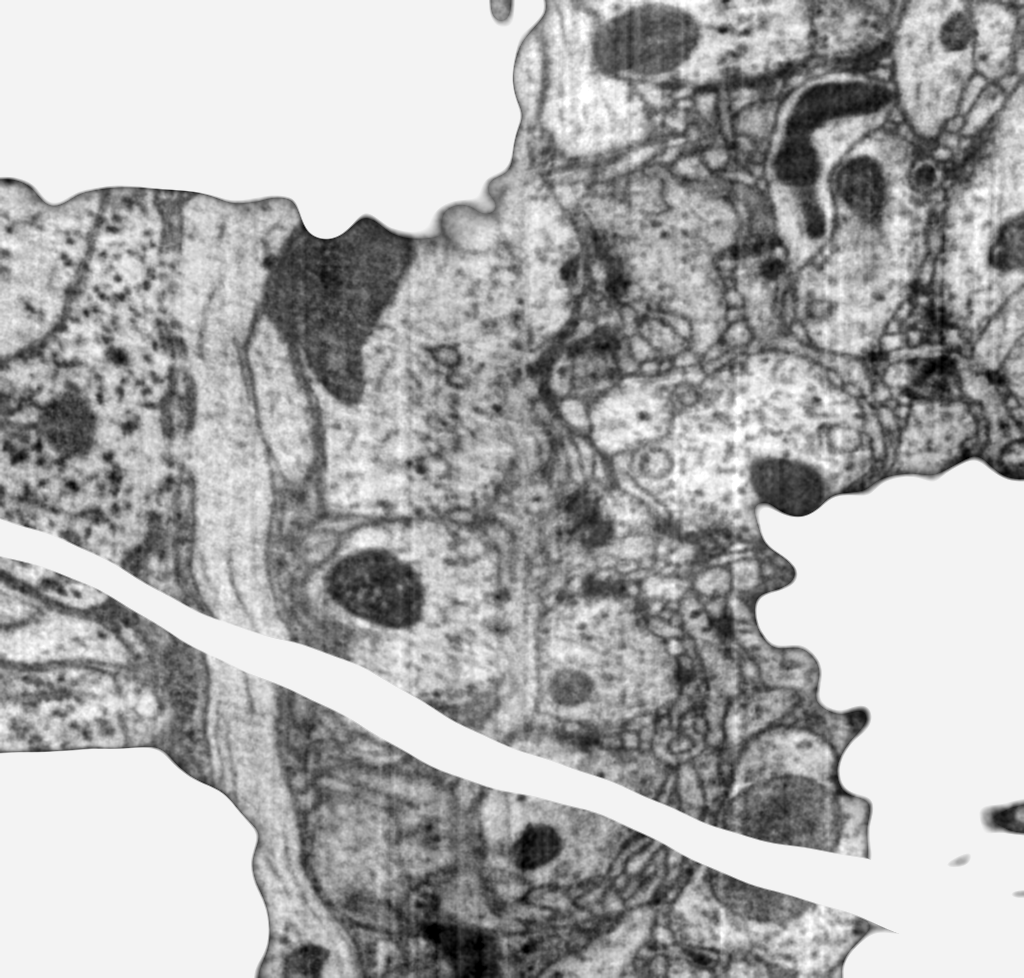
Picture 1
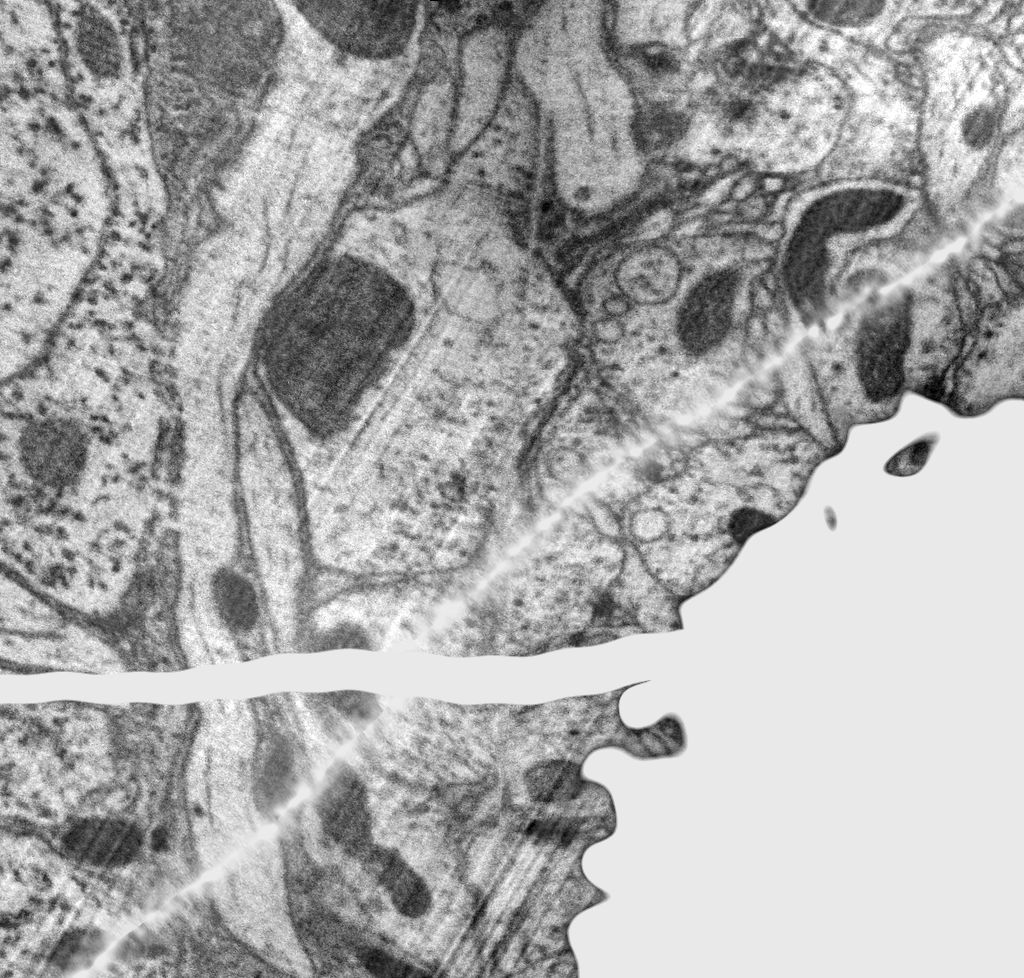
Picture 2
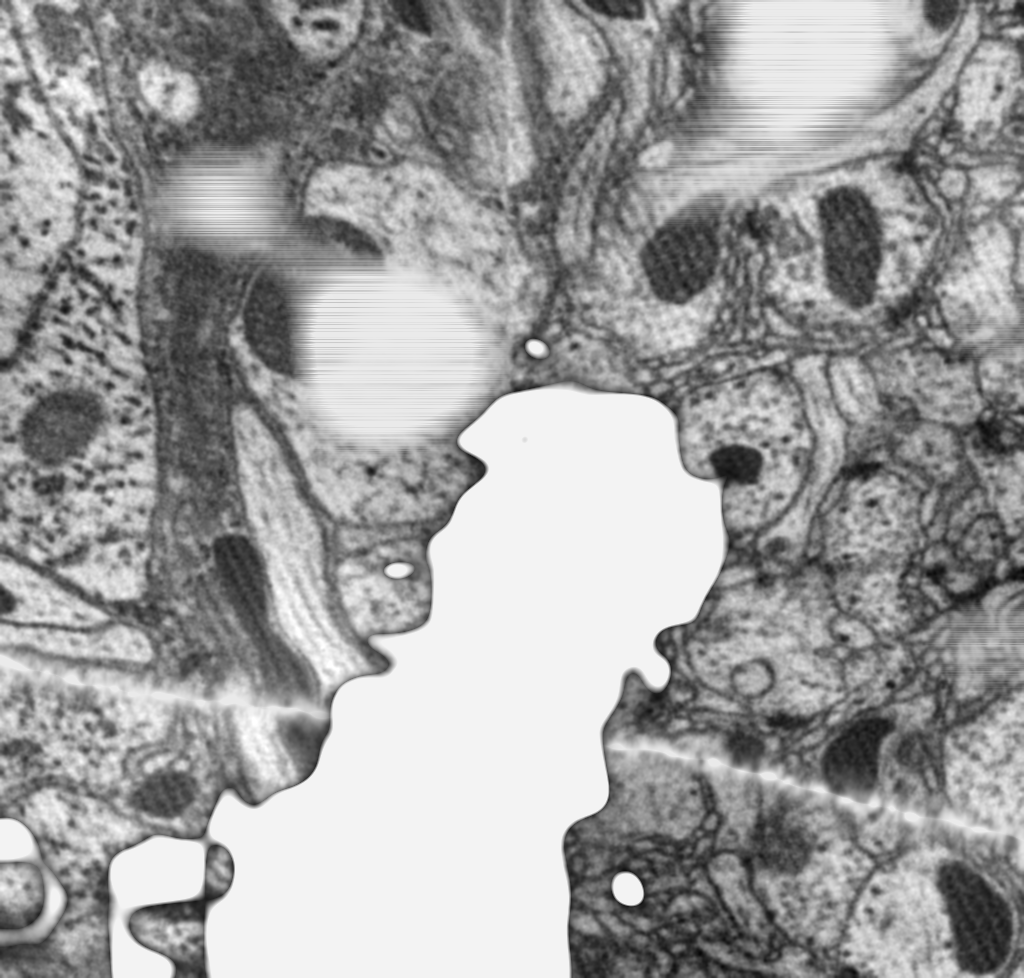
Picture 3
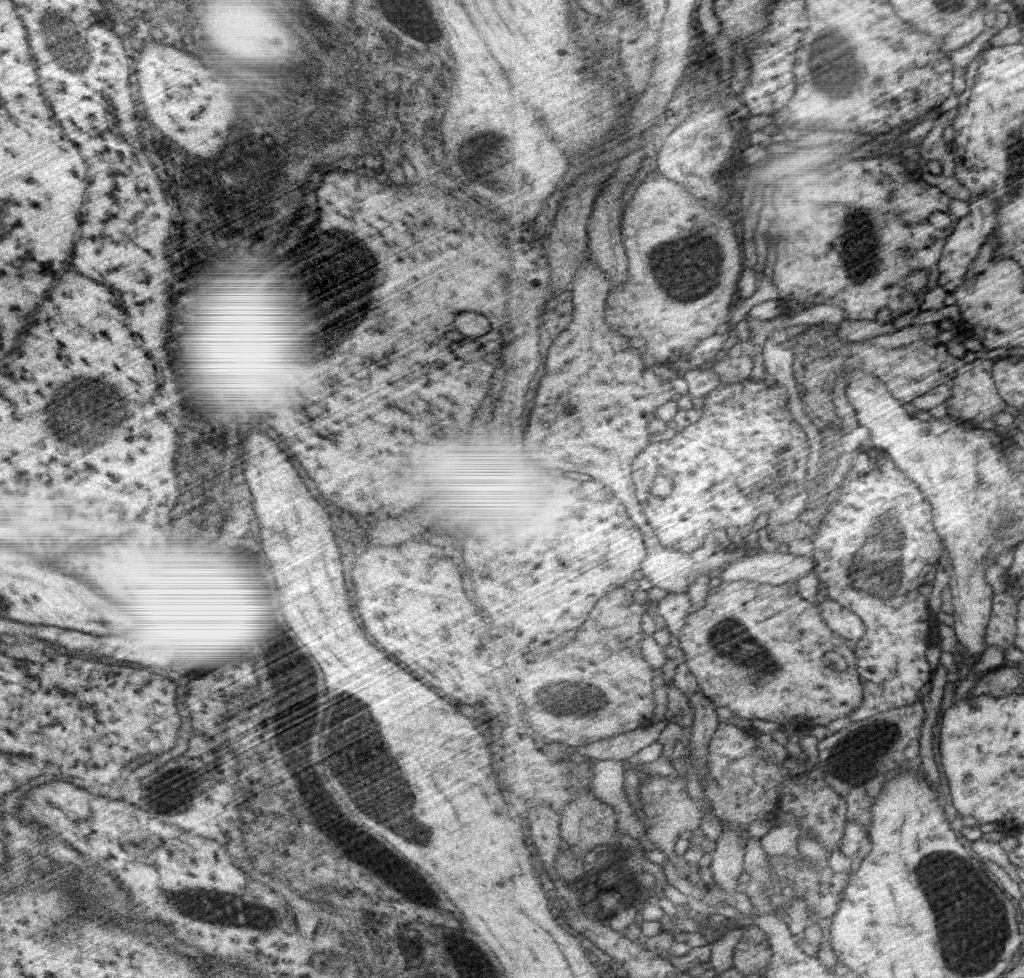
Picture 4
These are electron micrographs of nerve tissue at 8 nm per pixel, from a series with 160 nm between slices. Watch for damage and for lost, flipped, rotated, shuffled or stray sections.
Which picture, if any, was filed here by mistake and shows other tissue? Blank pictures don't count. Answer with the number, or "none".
none

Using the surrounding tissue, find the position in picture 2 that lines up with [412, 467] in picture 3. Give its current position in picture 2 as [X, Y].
[413, 513]

